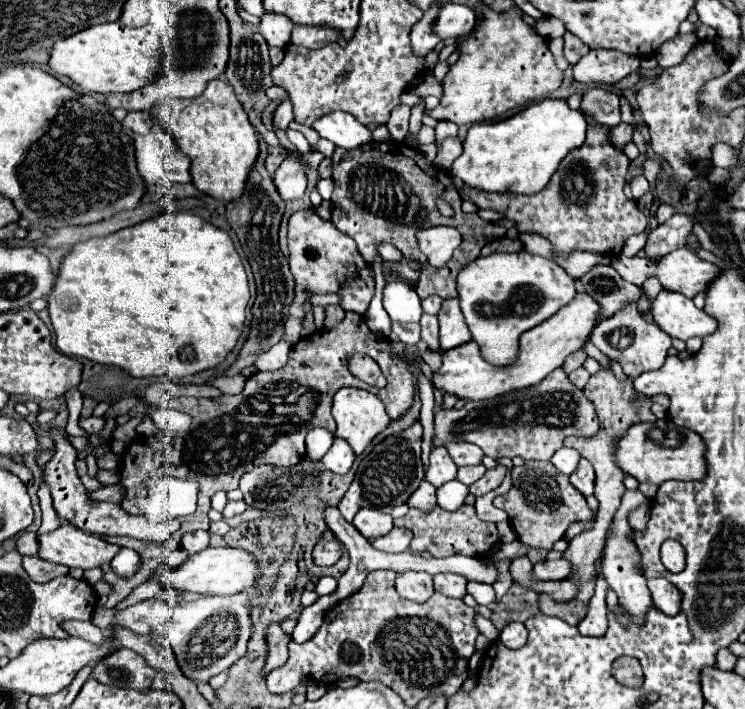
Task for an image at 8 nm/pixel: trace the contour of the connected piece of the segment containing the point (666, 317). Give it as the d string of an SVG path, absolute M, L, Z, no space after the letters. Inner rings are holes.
M661 290L651 304L653 322L671 338L689 340L691 336L707 336L717 328L717 320L693 306L693 300L679 292Z

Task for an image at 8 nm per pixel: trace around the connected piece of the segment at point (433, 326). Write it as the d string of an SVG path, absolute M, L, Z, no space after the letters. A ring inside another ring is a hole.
M423 314L419 324L421 324L421 338L423 338L425 346L433 348L433 350L439 350L439 322L437 322L437 316Z

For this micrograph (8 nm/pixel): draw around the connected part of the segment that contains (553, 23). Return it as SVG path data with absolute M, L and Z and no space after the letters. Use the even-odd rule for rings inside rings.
M553 18L537 20L533 24L533 30L543 38L559 38L565 34L565 26L561 24L561 20L553 20Z

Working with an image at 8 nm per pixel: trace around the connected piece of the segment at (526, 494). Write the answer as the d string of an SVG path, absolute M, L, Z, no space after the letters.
M525 462L521 466L515 466L511 470L511 480L511 490L503 496L497 496L493 504L509 514L509 522L517 538L531 548L551 550L553 544L565 536L569 524L587 520L591 516L585 496L581 496L577 488L571 486L569 478L557 472L551 462Z

